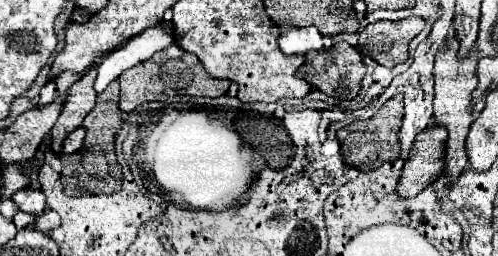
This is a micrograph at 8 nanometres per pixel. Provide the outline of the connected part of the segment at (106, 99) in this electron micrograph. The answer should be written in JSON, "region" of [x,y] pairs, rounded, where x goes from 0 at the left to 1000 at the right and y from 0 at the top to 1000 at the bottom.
{"region":[[[229,313],[209,359],[197,367],[193,414],[177,438],[177,453],[165,477],[165,500],[173,508],[169,570],[157,594],[133,602],[120,617],[124,727],[137,766],[161,766],[165,750],[225,758],[245,734],[245,672],[241,672],[241,648],[237,648],[233,602],[229,602],[229,523],[241,508],[241,484],[245,484],[245,445],[237,422],[237,359],[241,359],[237,320]]]}

